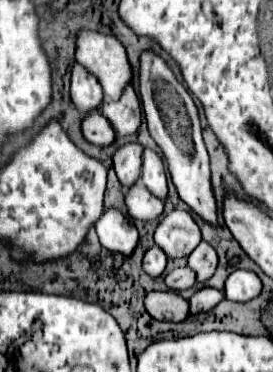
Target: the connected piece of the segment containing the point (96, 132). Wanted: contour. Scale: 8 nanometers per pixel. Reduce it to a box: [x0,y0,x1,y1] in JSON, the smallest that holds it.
[81,111,115,147]

